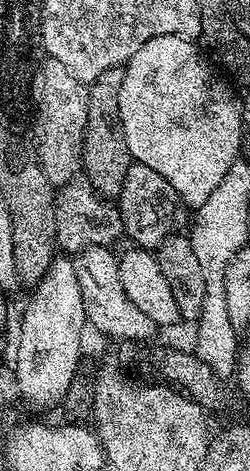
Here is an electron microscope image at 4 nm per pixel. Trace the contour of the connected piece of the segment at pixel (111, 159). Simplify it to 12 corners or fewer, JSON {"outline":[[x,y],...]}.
{"outline":[[124,67],[88,85],[84,179],[116,201],[133,155],[119,118]]}

